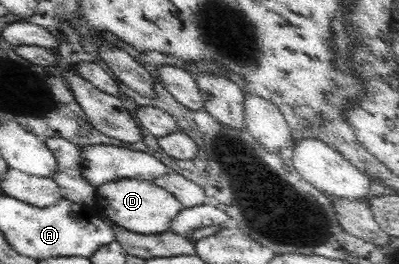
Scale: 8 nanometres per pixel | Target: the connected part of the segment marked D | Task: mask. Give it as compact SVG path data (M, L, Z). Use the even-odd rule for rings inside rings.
M118 179L96 187L95 205L103 208L104 214L112 219L117 226L141 235L160 234L163 231L170 230L173 219L183 208L172 193L169 193L166 189L159 187L154 182L136 179Z

